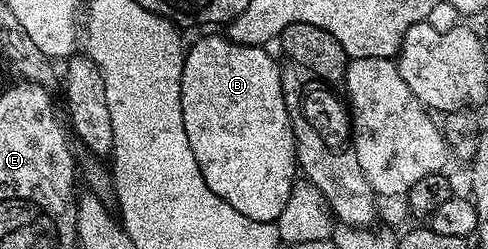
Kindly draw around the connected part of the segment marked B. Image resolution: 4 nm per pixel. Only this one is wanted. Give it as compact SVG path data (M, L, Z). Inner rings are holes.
M225 35L199 38L185 51L181 106L187 143L191 143L191 152L195 154L195 163L199 163L199 171L207 187L211 187L223 203L231 203L239 215L247 219L276 222L298 180L299 170L295 139L283 95L283 69L273 62L269 51L260 45L240 45Z

